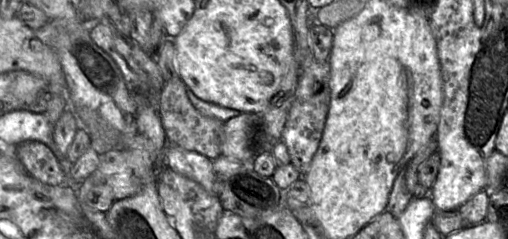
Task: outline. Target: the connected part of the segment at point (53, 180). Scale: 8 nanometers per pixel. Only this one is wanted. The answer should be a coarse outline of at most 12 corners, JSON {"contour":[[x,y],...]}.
{"contour":[[44,143],[18,144],[27,173],[50,186],[67,183],[62,163]]}

